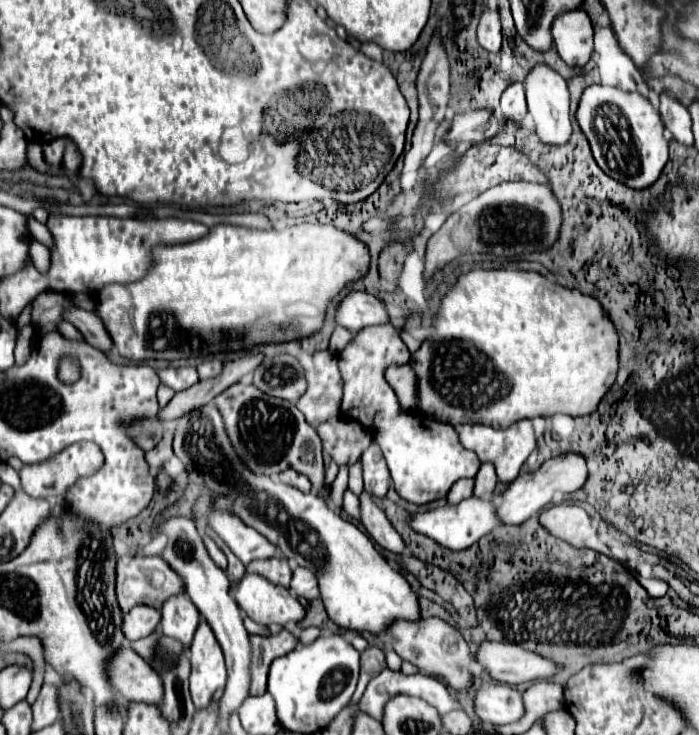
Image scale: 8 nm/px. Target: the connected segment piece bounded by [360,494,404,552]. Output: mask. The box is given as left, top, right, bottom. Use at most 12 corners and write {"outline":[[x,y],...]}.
{"outline":[[360,494],[360,524],[382,548],[404,542],[370,494]]}

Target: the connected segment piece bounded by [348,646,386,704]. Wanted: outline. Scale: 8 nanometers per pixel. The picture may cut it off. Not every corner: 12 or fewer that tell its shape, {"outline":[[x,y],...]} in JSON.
{"outline":[[376,646],[362,652],[358,688],[348,704],[356,704],[366,684],[386,666]]}

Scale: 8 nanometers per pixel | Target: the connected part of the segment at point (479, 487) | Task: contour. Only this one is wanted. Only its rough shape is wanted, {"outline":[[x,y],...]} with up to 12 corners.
{"outline":[[482,464],[474,478],[474,496],[492,492],[498,478],[492,464]]}

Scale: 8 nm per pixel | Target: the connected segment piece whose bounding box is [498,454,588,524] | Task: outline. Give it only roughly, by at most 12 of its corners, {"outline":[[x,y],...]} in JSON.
{"outline":[[560,454],[518,476],[498,502],[522,524],[588,478],[582,454]]}

